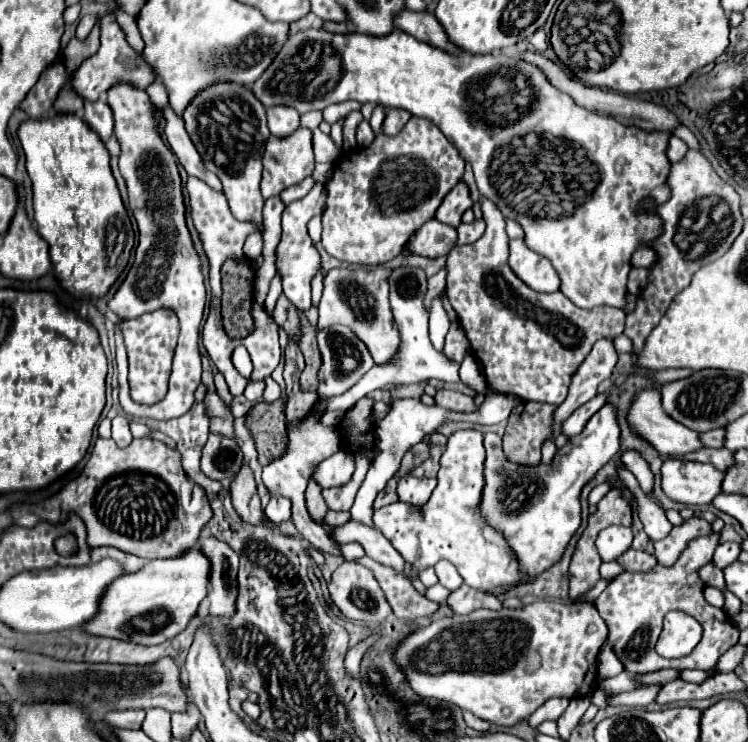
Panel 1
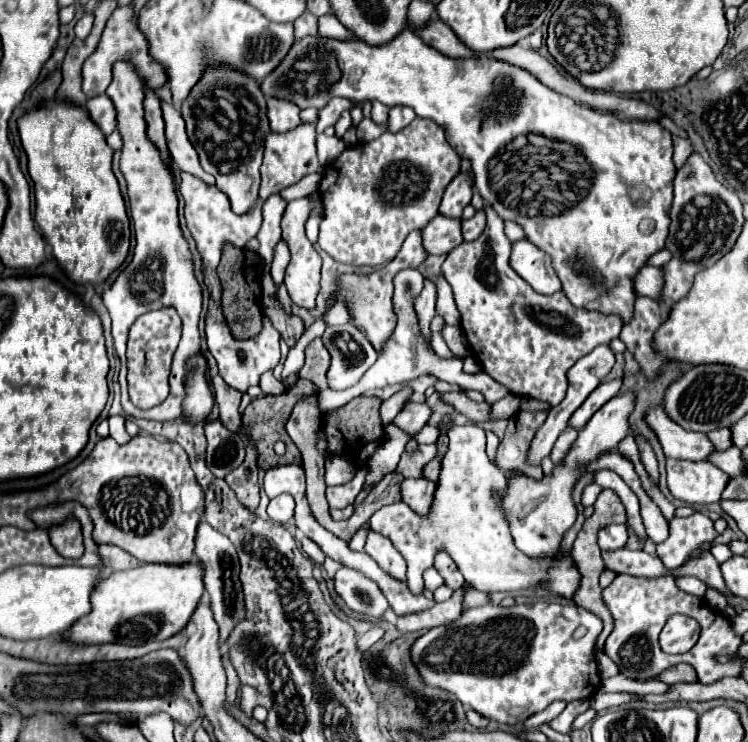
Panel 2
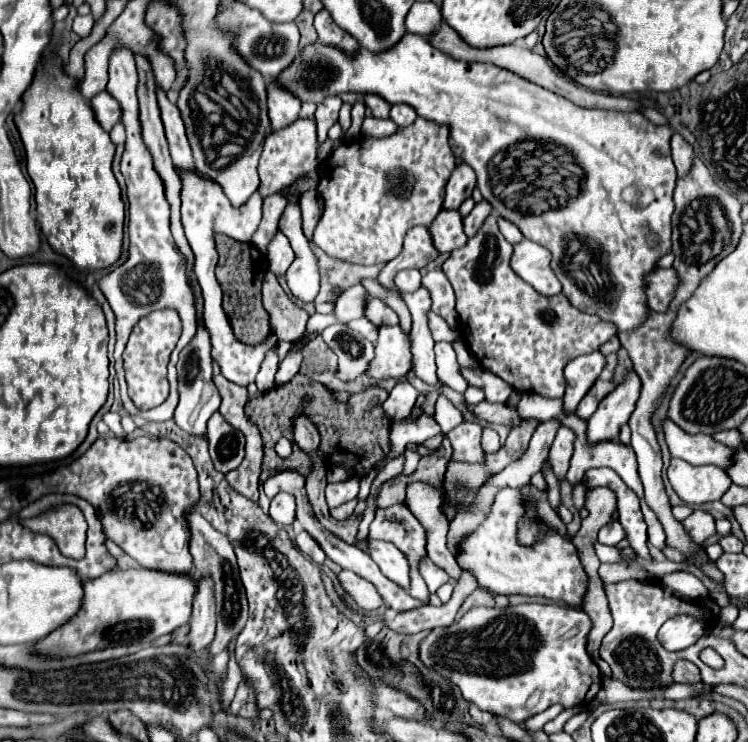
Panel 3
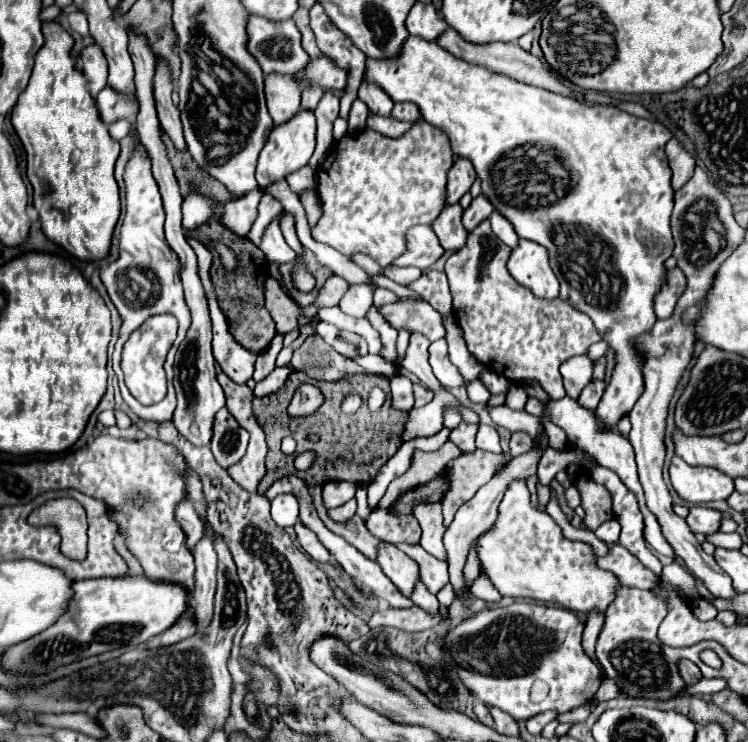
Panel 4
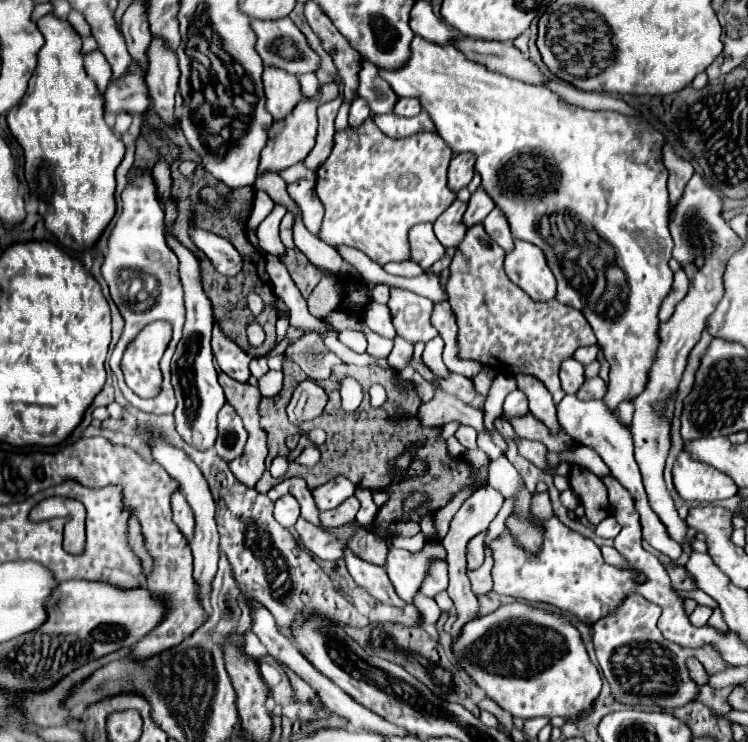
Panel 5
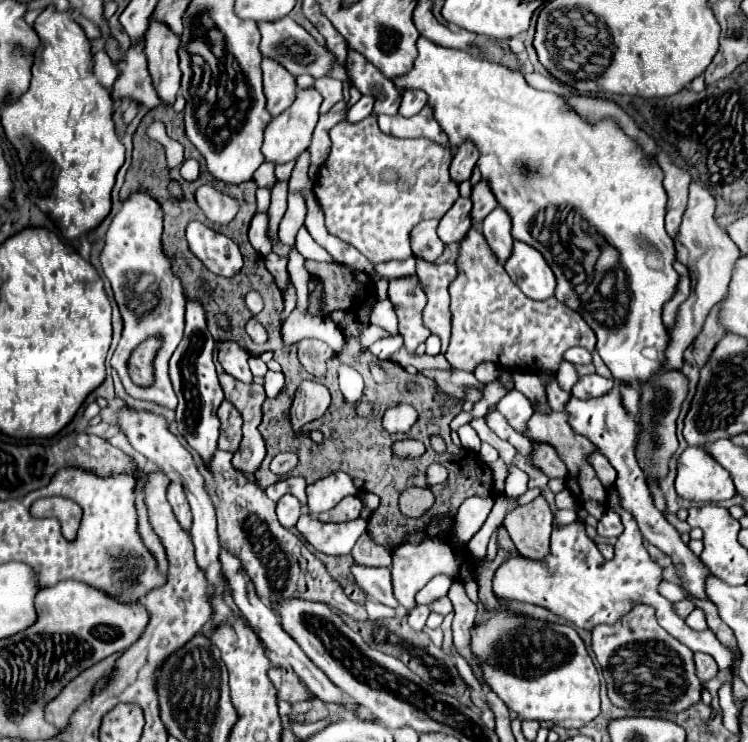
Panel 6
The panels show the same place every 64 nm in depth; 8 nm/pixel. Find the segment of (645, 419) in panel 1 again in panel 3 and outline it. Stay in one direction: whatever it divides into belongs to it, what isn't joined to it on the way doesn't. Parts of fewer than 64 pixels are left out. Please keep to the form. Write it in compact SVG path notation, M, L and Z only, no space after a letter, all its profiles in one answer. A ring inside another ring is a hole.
M664 420L664 438L672 458L682 458L694 466L698 464L714 464L726 468L732 464L732 448L724 448L724 444L712 440L704 434L688 434L672 420Z

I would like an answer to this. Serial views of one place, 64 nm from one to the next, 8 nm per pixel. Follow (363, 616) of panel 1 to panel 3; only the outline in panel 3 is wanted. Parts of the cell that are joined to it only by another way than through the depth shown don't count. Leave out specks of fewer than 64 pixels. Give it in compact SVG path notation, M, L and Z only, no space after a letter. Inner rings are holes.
M342 570L338 574L338 580L340 580L344 592L356 602L358 608L374 612L374 610L378 610L378 608L384 606L384 600L378 594L378 590L368 580L360 578L358 574L354 574L350 570Z

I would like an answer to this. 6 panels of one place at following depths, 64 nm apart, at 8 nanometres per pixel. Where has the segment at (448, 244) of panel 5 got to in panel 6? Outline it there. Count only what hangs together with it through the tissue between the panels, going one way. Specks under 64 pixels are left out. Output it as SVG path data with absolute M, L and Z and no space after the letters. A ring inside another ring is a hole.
M458 198L454 202L454 206L440 218L438 236L444 244L460 242L464 238L464 234L472 226L470 210L472 210L472 200L470 198Z

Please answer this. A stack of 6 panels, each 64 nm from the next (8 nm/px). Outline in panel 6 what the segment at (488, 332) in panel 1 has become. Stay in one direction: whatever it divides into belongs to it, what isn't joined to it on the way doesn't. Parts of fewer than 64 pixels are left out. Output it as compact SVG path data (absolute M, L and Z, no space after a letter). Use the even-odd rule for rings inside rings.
M472 226L460 242L456 268L458 276L450 284L452 338L446 352L450 366L472 372L482 362L494 362L498 368L506 370L532 370L546 374L550 408L554 412L562 412L570 394L556 382L558 366L564 360L564 352L572 346L582 346L594 352L596 336L592 328L576 310L556 298L536 302L524 296L520 288L512 284L504 266L496 260L496 254L484 240L478 226Z

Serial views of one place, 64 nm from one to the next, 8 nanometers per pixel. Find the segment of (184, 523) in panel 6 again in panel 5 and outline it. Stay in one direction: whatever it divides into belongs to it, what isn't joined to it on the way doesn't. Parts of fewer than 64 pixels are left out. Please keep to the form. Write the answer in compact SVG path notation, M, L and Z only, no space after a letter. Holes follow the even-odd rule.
M180 490L174 492L174 496L172 496L172 512L174 512L174 522L180 528L180 532L186 536L186 540L192 540L192 536L194 536L194 512Z

